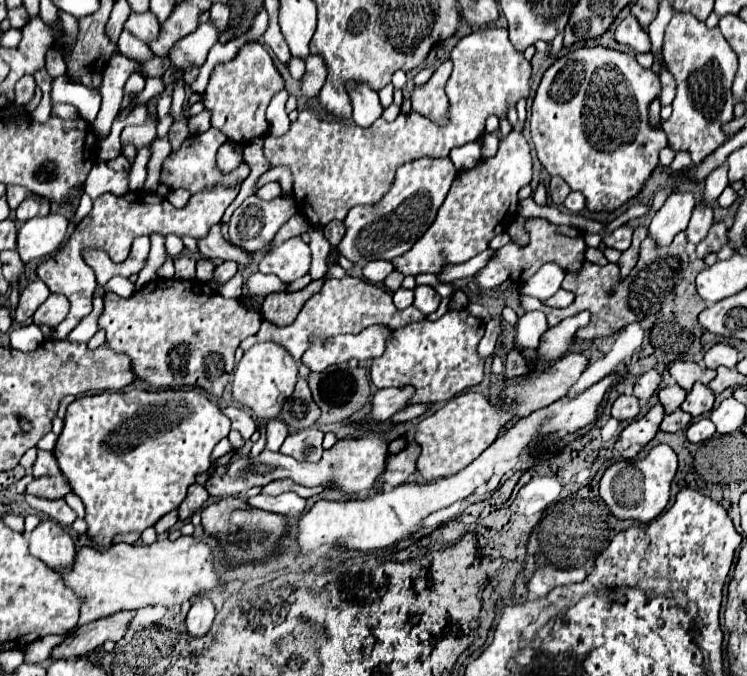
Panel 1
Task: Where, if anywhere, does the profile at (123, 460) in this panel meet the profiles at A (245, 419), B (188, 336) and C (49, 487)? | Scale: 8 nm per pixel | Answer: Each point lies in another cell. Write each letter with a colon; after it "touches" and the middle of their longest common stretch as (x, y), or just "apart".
A: touches (226, 417)
B: touches (187, 387)
C: touches (66, 480)

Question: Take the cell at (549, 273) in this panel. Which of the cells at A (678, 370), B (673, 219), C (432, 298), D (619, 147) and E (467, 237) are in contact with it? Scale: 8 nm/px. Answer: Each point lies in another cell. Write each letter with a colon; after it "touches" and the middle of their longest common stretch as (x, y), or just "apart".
A: apart
B: apart
C: apart
D: apart
E: apart

